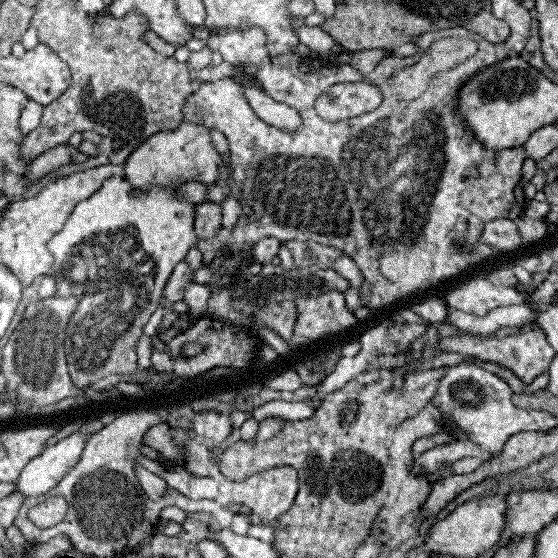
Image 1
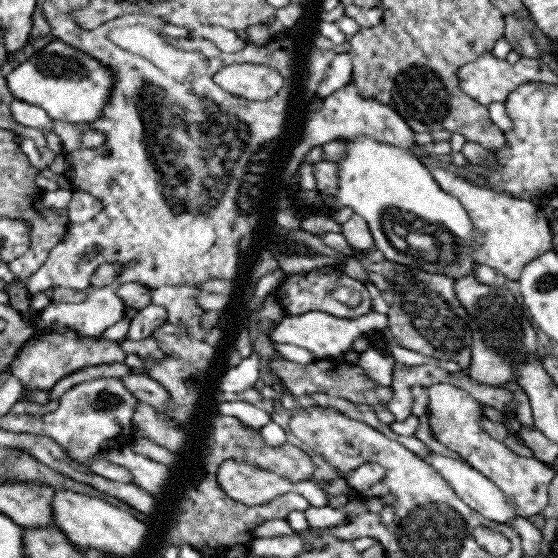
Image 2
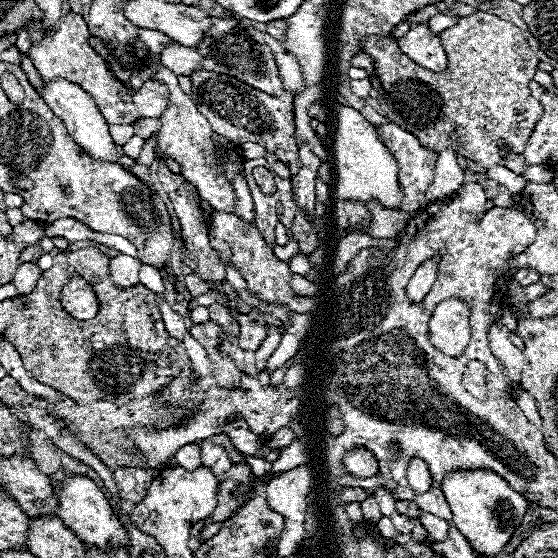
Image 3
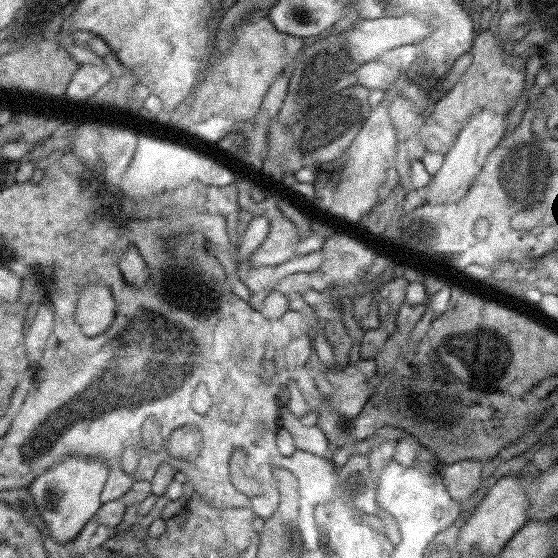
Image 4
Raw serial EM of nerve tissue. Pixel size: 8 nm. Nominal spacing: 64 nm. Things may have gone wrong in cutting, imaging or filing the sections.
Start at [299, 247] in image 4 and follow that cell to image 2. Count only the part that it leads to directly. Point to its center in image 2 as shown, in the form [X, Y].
[269, 284]

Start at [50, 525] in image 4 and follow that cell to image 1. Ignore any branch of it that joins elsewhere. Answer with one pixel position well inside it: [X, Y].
[502, 107]

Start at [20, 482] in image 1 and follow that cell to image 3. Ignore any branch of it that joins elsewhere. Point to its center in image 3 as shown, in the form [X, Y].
[81, 118]

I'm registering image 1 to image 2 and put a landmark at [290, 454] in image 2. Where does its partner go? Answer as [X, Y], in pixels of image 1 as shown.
[238, 456]

